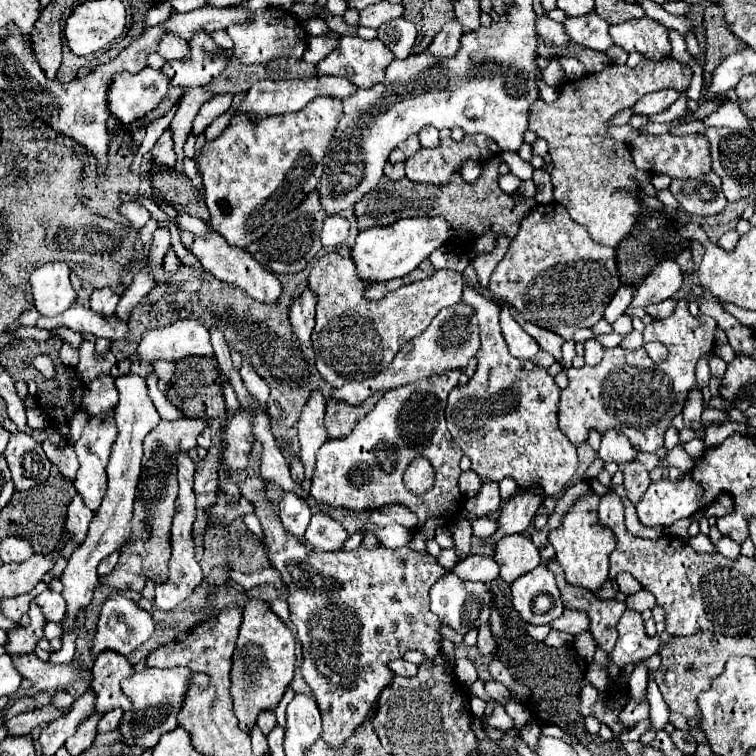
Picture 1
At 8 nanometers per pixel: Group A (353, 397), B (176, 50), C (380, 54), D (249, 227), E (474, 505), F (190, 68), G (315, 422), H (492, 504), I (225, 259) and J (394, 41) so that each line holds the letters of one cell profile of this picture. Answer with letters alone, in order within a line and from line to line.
A
B
C
D
E H
F
G
I
J

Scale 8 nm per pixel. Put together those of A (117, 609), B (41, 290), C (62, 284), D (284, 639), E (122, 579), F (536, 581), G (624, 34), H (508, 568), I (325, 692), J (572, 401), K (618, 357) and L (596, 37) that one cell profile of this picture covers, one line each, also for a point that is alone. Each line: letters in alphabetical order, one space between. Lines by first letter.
A
B C
D
E
F
G
H
I
J K
L

